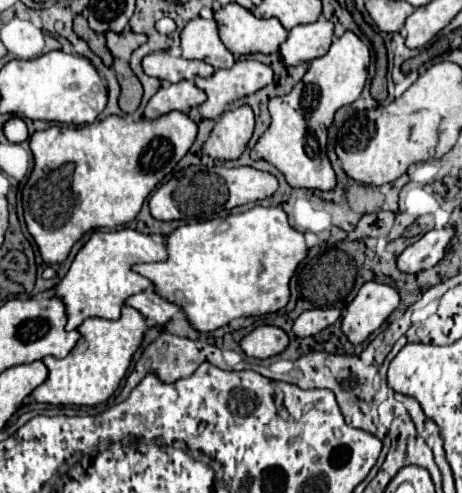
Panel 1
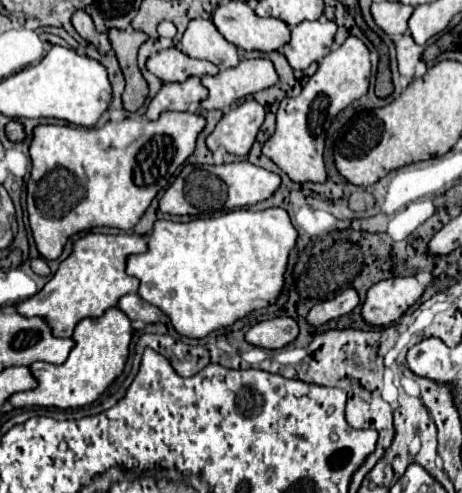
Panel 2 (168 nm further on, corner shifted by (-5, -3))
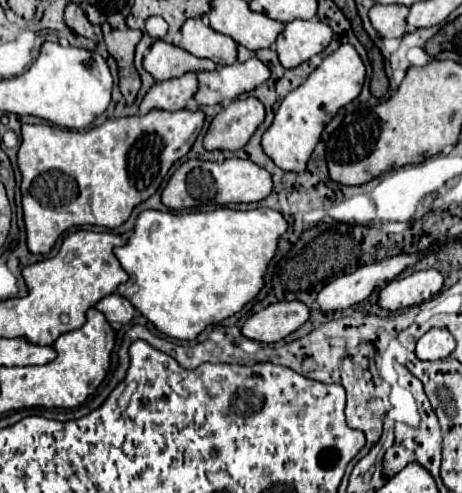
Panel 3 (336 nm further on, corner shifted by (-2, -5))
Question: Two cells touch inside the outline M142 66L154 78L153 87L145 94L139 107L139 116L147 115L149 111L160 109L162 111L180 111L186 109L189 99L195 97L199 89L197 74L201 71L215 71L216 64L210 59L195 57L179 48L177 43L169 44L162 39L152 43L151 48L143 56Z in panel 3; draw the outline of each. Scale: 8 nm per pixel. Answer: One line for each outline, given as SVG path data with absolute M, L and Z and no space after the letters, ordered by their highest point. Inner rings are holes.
M162 39L152 43L143 56L142 66L155 82L182 77L185 73L199 74L201 71L215 71L216 64L210 59L195 57L179 48L177 43L169 44Z
M189 72L182 77L154 83L145 94L139 107L139 116L147 115L149 111L180 111L186 109L189 99L195 97L199 89L197 74Z

